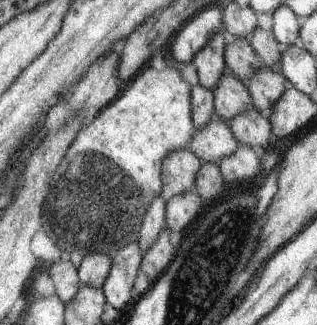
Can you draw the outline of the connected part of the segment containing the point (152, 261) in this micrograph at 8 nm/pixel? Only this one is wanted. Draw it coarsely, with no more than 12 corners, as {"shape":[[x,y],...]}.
{"shape":[[164,228],[143,254],[141,269],[154,284],[175,259]]}

